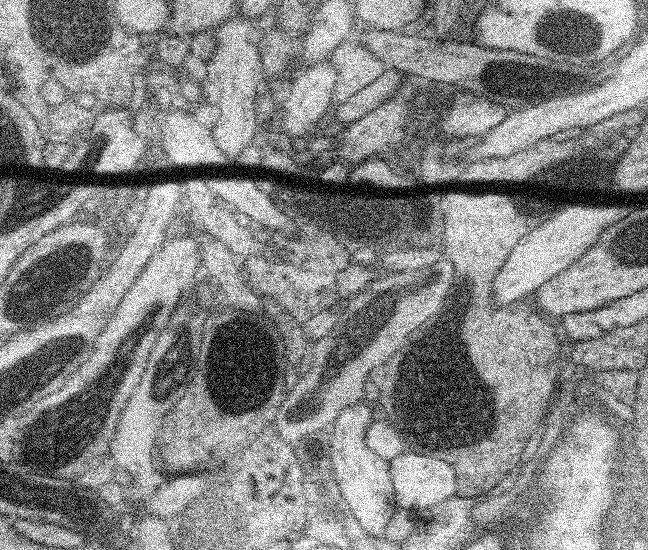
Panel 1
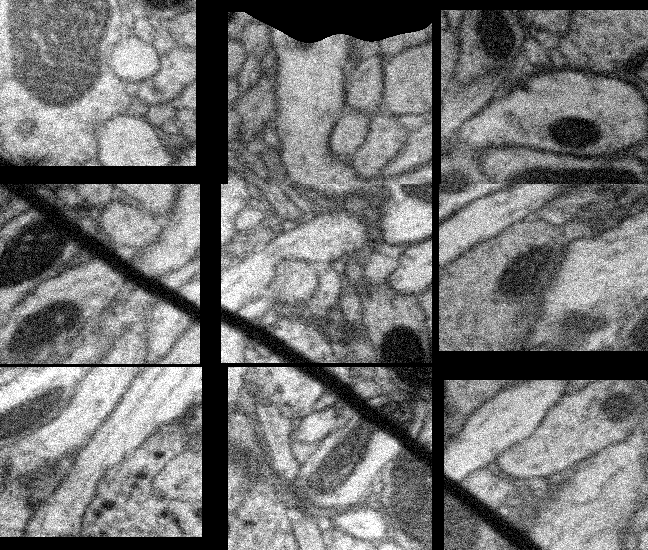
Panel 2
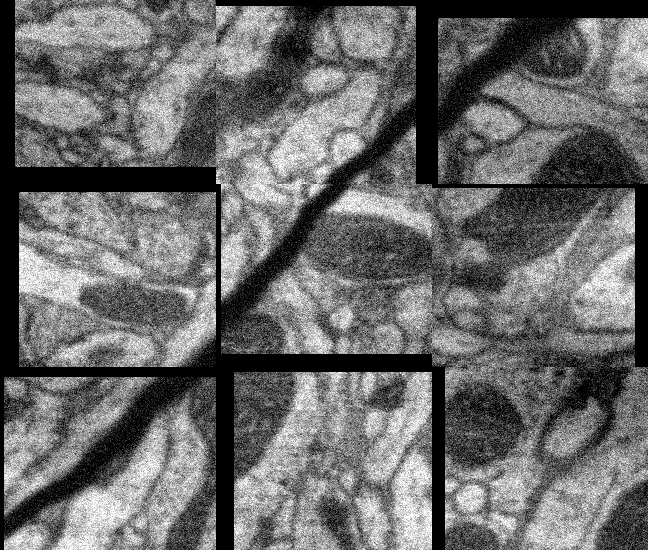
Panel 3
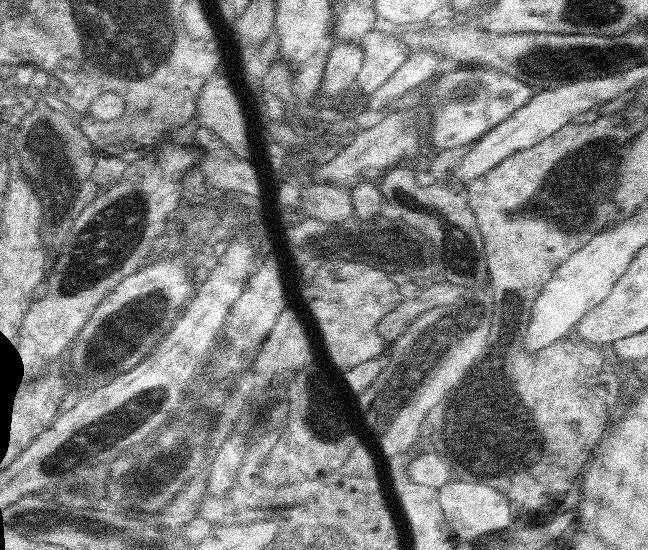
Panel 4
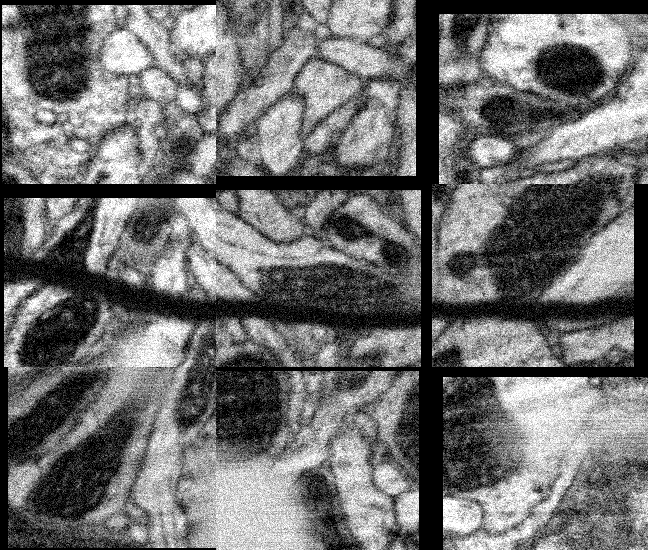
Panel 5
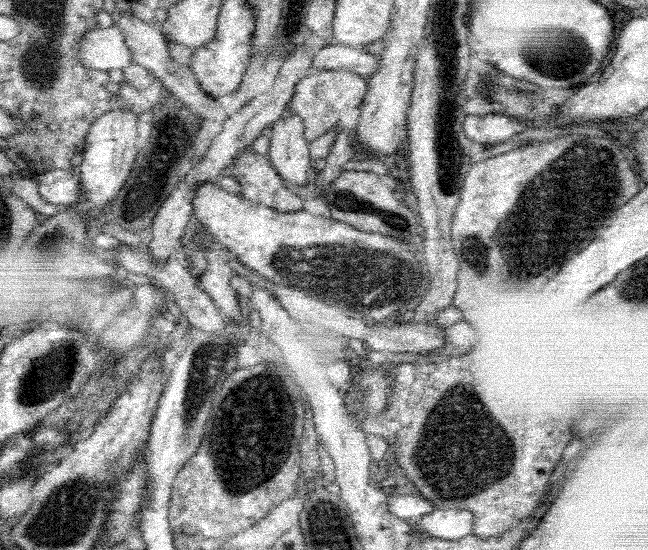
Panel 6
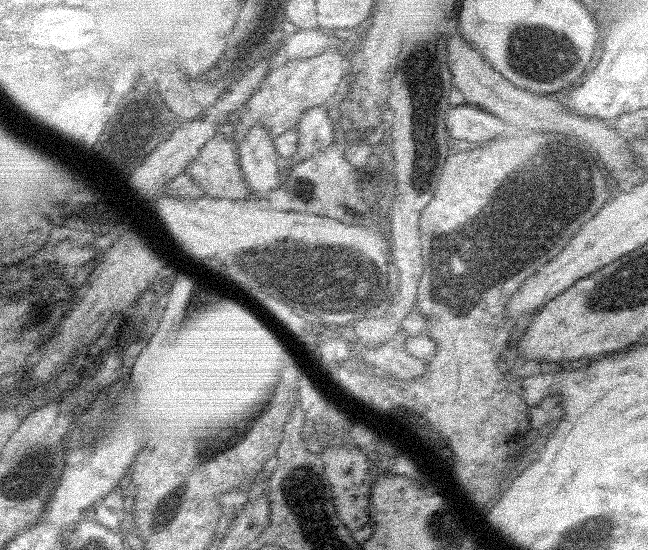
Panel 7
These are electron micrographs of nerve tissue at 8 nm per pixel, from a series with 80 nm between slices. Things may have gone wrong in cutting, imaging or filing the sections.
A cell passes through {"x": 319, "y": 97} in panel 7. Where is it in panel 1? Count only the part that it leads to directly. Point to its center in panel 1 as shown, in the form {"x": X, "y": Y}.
{"x": 357, "y": 68}

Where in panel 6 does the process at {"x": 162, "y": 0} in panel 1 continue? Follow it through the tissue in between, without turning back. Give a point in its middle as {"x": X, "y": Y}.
{"x": 104, "y": 49}

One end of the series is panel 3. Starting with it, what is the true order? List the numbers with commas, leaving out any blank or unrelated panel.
3, 7, 6, 5, 1, 4, 2

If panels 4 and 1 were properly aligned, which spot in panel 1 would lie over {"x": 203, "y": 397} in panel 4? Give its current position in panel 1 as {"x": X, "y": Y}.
{"x": 117, "y": 350}

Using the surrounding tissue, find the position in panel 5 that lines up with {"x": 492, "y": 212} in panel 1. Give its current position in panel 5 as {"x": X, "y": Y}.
{"x": 477, "y": 285}

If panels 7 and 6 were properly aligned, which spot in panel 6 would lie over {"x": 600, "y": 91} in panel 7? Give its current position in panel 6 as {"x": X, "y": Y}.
{"x": 621, "y": 89}

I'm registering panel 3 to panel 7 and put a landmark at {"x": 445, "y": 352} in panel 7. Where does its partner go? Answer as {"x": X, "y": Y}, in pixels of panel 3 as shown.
{"x": 478, "y": 325}

